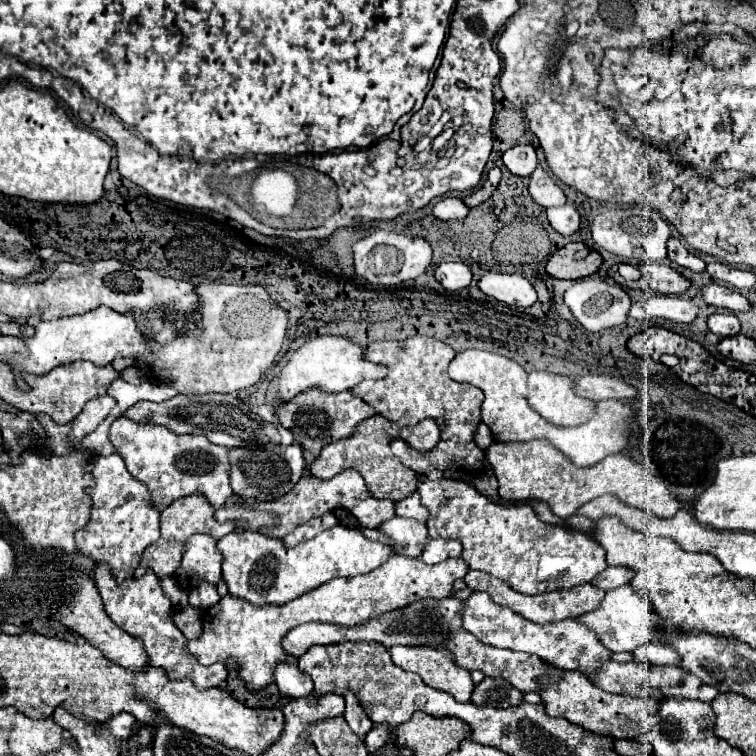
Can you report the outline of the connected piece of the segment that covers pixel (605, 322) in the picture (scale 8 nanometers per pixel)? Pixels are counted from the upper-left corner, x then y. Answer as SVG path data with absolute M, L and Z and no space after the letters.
M582 278L576 280L564 294L564 302L566 306L572 310L572 314L576 316L576 320L590 332L600 332L606 328L614 328L626 322L628 318L628 310L630 310L630 296L626 294L626 290L620 284L608 284L600 278Z

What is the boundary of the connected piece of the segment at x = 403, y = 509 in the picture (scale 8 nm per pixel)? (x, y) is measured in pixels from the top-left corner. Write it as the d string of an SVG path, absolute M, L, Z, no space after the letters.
M412 492L408 498L396 502L396 516L414 518L414 520L426 524L426 520L428 520L428 510L422 506L420 494L418 494L418 492Z

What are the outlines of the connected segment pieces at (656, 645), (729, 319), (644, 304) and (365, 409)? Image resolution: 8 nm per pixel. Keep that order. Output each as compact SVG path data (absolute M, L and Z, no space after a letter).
M652 640L640 648L636 648L634 652L634 660L636 662L656 662L656 664L678 664L678 656L676 652L672 652L672 648L668 648L666 644L660 644L660 640Z
M720 310L720 312L714 312L714 314L708 318L708 328L710 328L714 334L726 338L726 336L734 336L734 334L740 332L740 320L736 318L736 314Z
M656 294L646 300L634 302L630 316L640 322L652 322L652 320L672 320L672 322L692 322L698 316L698 306L694 306L690 300L684 300L680 296L664 296Z
M308 388L306 392L300 392L292 400L276 404L276 414L280 418L280 424L284 428L292 430L294 436L298 436L294 440L304 450L310 450L314 456L318 456L324 444L330 444L330 442L336 442L340 438L350 436L358 422L374 416L376 412L362 398L354 396L352 390L344 390L344 392L334 394L334 392L324 392L320 388Z

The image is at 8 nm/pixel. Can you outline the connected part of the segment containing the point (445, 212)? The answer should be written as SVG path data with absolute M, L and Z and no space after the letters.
M442 198L434 206L434 216L440 220L456 220L456 218L466 218L470 208L460 200L460 198Z

